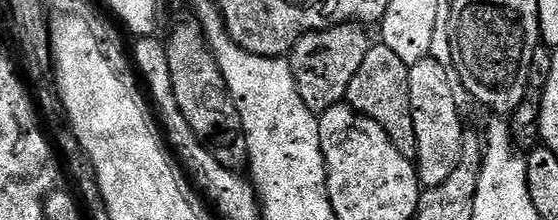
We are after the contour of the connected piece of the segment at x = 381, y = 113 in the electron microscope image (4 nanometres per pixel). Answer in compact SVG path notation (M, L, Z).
M381 43L372 44L357 75L353 75L353 83L349 83L345 101L352 109L380 125L401 155L415 158L417 131L413 131L413 107L409 103L409 67L393 51L389 51L389 47Z

